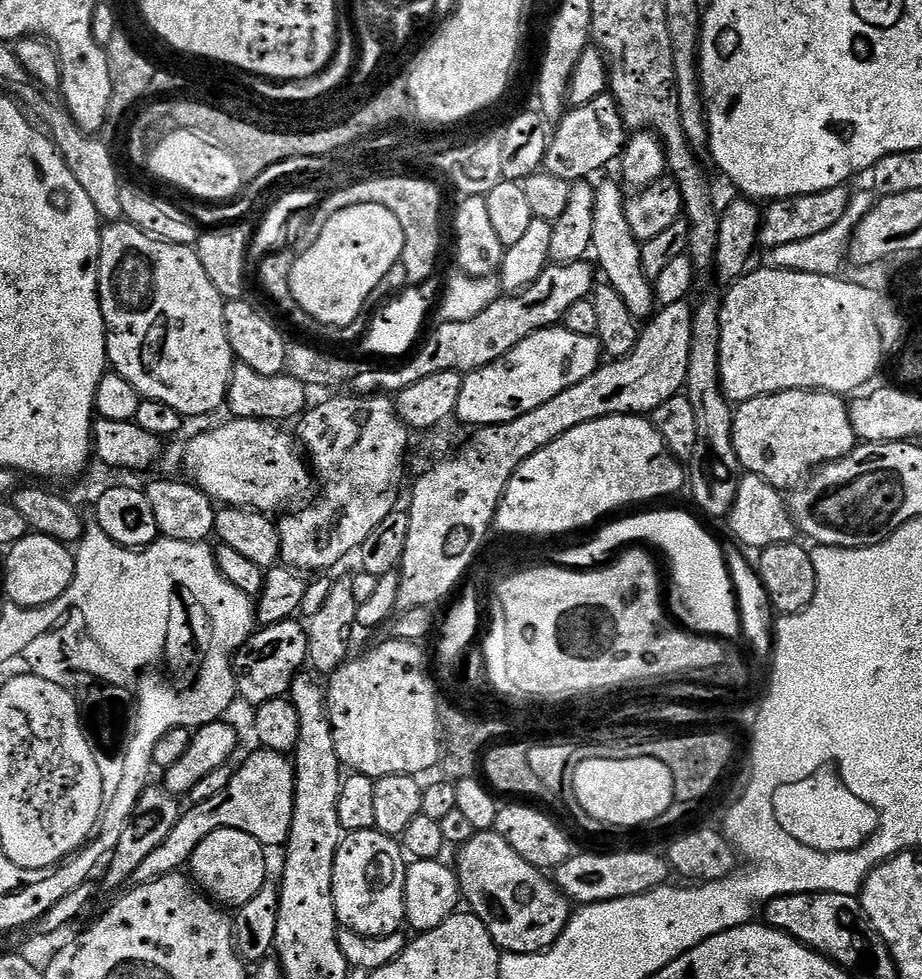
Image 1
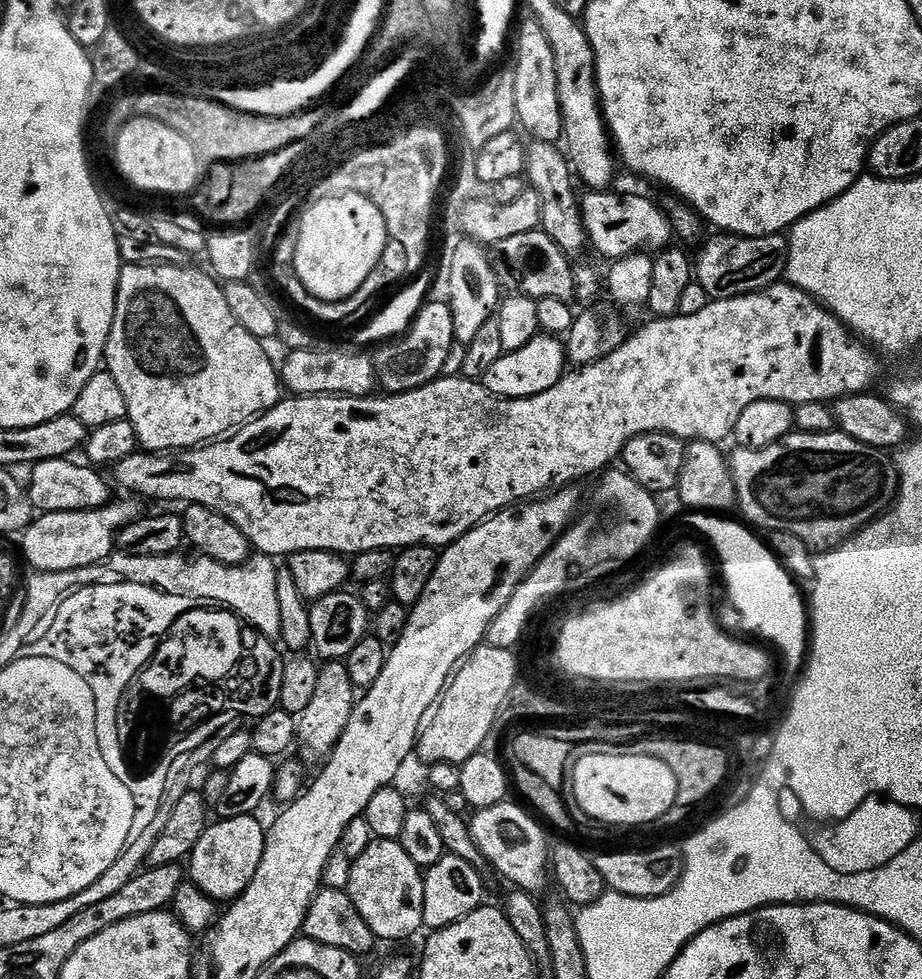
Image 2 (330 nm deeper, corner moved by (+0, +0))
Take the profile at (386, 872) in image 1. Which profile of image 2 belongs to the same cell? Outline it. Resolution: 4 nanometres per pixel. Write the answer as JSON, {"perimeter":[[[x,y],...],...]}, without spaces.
{"perimeter":[[[373,839],[371,846],[351,861],[349,868],[352,869],[348,872],[347,894],[377,941],[404,940],[424,928],[424,872],[410,859],[410,854],[402,850],[399,840]]]}

